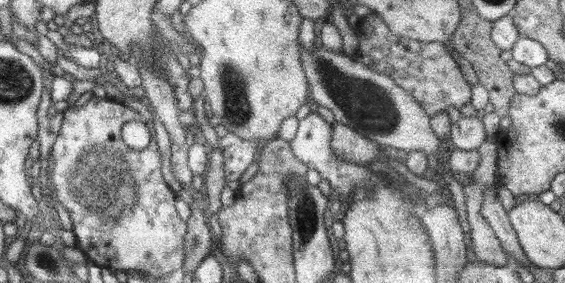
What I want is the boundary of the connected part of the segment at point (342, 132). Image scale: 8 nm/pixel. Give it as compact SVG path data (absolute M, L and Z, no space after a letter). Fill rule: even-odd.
M338 121L332 124L331 149L339 159L365 165L379 158L379 144Z

